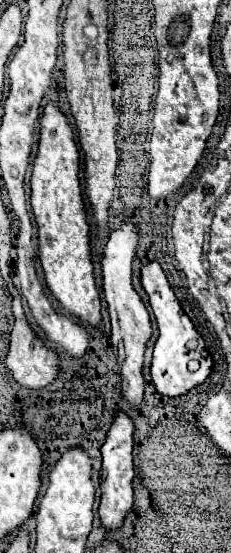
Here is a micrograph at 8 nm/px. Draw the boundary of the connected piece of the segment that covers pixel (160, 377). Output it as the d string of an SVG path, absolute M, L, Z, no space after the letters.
M151 261L141 269L141 283L149 295L149 303L155 313L157 325L159 325L159 339L153 349L151 377L153 377L155 389L161 395L179 397L179 395L191 391L193 387L201 385L209 377L209 373L213 369L213 359L207 355L203 337L197 333L195 325L187 317L187 313L181 309L181 303L175 297L171 285L157 261Z

